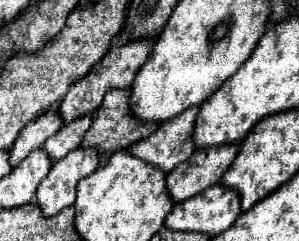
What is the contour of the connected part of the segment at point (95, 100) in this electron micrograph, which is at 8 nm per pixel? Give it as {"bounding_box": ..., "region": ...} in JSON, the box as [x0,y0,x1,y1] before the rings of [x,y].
{"bounding_box":[59,38,155,124],"region":[[[143,38],[143,42],[141,42],[141,40],[135,40],[135,42],[129,42],[129,44],[125,44],[125,46],[113,46],[113,48],[87,72],[85,78],[81,78],[81,80],[77,80],[75,84],[71,84],[71,88],[69,88],[67,96],[65,96],[65,100],[63,100],[61,106],[59,106],[59,112],[61,112],[63,122],[67,124],[67,122],[71,122],[71,120],[75,120],[75,118],[79,118],[79,116],[93,114],[93,112],[101,106],[103,96],[105,96],[109,90],[113,90],[113,88],[131,88],[131,82],[133,82],[135,74],[139,72],[139,68],[145,64],[147,56],[151,54],[153,44],[155,44],[155,40]]]}

